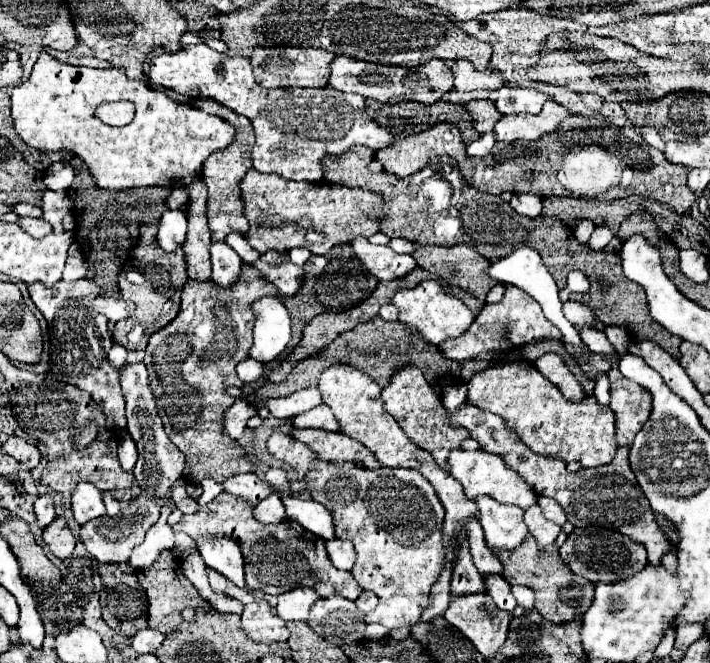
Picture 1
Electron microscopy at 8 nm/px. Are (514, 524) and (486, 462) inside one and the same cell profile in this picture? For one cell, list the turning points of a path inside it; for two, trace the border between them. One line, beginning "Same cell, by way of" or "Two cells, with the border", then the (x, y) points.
Two cells, with the border (475, 500), (481, 495), (486, 495), (493, 497), (499, 503), (518, 505), (518, 508), (525, 510)

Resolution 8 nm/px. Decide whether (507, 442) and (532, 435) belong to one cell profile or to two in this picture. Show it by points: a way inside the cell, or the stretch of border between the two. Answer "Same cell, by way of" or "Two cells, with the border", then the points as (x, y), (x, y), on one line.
Two cells, with the border (506, 423), (511, 429), (514, 429), (514, 432), (518, 433), (518, 438), (520, 440), (523, 440), (531, 449), (533, 449), (535, 453), (540, 454)

